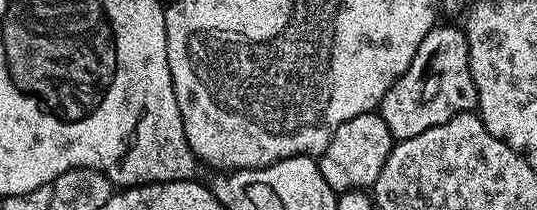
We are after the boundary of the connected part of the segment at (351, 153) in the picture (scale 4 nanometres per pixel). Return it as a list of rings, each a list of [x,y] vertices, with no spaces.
[[[364,111],[359,117],[351,117],[351,121],[343,124],[329,138],[327,149],[320,152],[319,162],[323,181],[327,181],[327,185],[331,185],[335,193],[372,188],[391,153],[394,142],[393,135],[387,129],[381,114]]]

